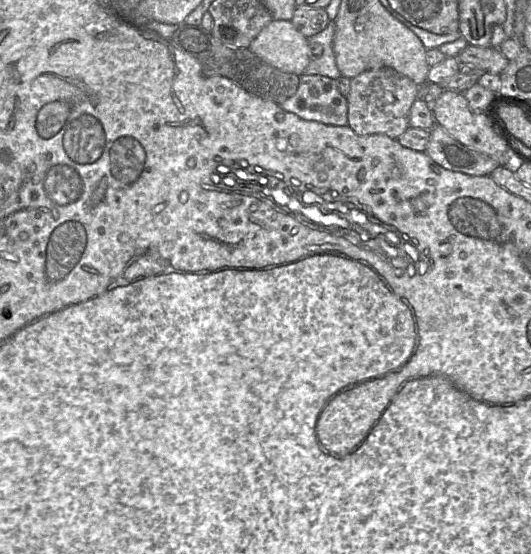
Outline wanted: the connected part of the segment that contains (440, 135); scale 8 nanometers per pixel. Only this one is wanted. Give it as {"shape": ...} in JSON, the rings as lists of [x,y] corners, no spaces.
{"shape":[[[435,123],[425,153],[443,168],[470,176],[490,176],[499,161],[461,144]]]}

